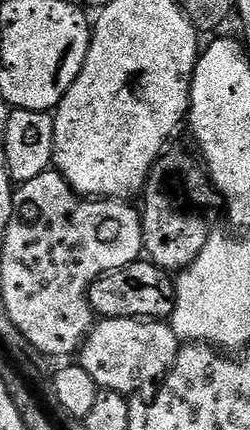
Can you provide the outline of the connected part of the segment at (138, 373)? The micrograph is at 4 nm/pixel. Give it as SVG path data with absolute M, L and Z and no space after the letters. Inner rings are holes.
M134 318L101 319L93 323L91 332L80 345L78 362L100 389L136 394L132 392L151 380L159 381L167 373L181 347L181 341L172 333L171 323Z

